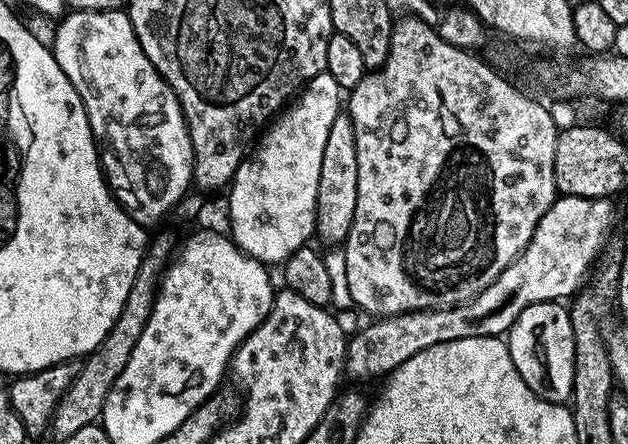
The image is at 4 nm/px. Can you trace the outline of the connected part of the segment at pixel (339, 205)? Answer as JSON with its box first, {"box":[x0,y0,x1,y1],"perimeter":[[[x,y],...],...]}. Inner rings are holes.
{"box":[315,113,357,244],"perimeter":[[[341,113],[329,129],[329,141],[325,141],[325,153],[321,161],[319,192],[315,206],[315,226],[318,238],[340,244],[347,237],[357,205],[357,149],[355,148],[355,130],[351,116]]]}

